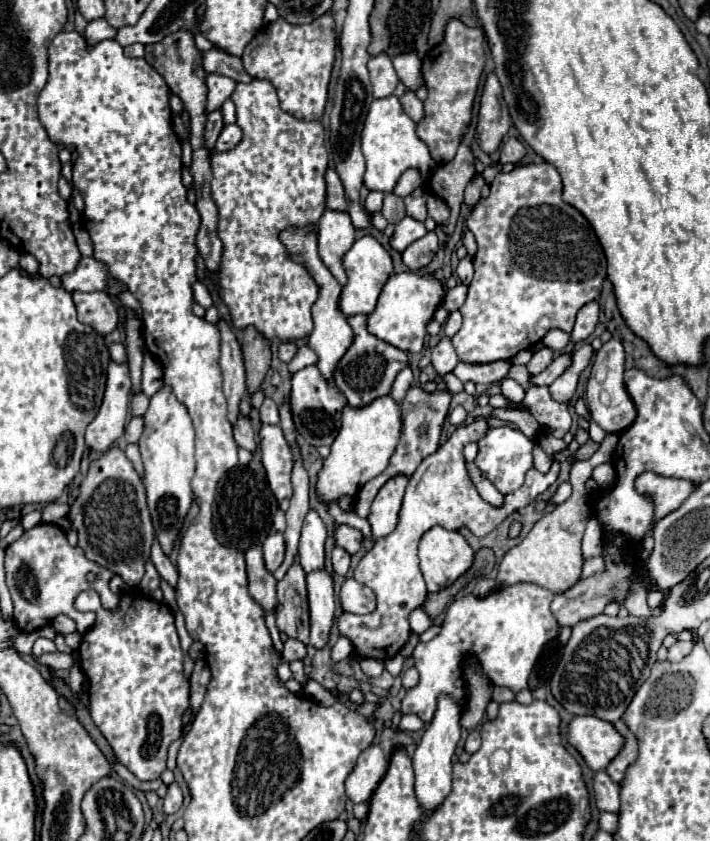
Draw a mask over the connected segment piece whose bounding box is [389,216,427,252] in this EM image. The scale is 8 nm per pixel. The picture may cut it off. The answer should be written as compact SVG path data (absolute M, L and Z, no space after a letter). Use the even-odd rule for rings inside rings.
M405 216L405 218L395 226L395 232L393 232L389 244L391 244L393 250L403 252L411 242L419 240L419 238L425 236L425 234L427 234L427 230L425 230L425 226L423 226L421 222L417 222L417 220Z

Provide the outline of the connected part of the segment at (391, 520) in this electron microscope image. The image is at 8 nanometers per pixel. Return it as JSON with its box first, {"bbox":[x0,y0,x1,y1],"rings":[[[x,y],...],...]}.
{"bbox":[367,476,409,538],"rings":[[[393,476],[389,482],[385,482],[385,486],[375,496],[371,504],[371,512],[367,516],[375,538],[387,536],[397,528],[397,518],[399,518],[407,480],[409,480],[407,476]]]}

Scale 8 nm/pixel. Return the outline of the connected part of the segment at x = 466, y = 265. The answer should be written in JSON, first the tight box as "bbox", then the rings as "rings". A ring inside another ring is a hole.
{"bbox":[457,256,473,284],"rings":[[[465,256],[465,258],[459,262],[457,274],[459,274],[459,278],[461,278],[463,284],[471,284],[471,280],[473,280],[473,262],[471,262],[471,256]]]}

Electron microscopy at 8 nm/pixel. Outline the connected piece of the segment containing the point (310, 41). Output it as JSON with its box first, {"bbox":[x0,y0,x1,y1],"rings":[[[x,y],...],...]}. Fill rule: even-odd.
{"bbox":[241,14,335,120],"rings":[[[325,14],[303,26],[291,26],[279,18],[255,34],[241,60],[253,78],[269,80],[275,86],[281,110],[293,114],[299,120],[319,120],[327,102],[327,86],[335,60],[333,18]]]}

